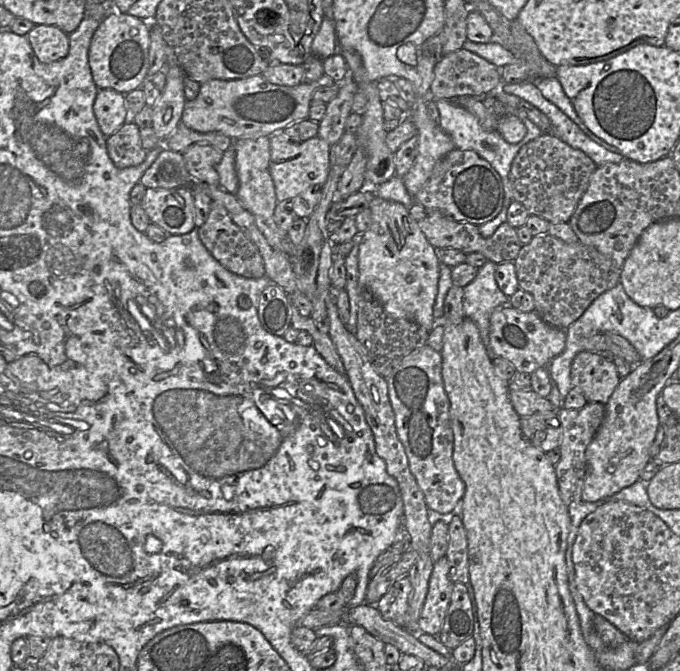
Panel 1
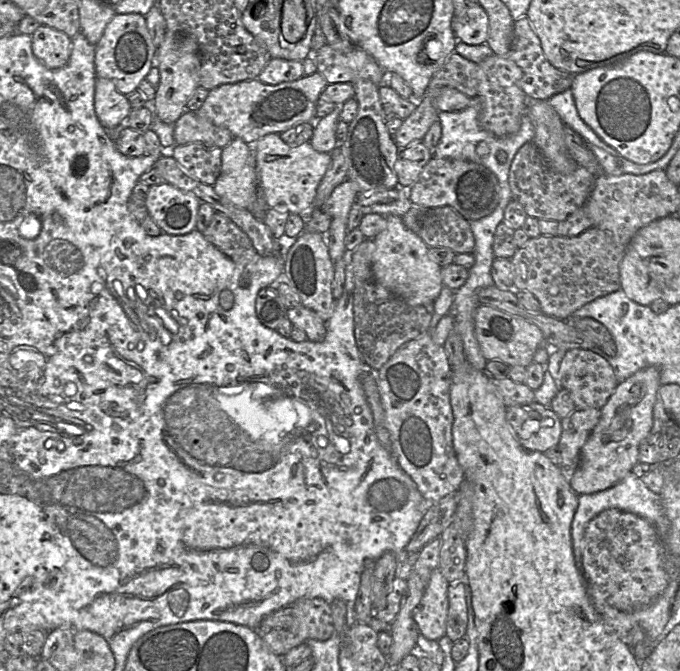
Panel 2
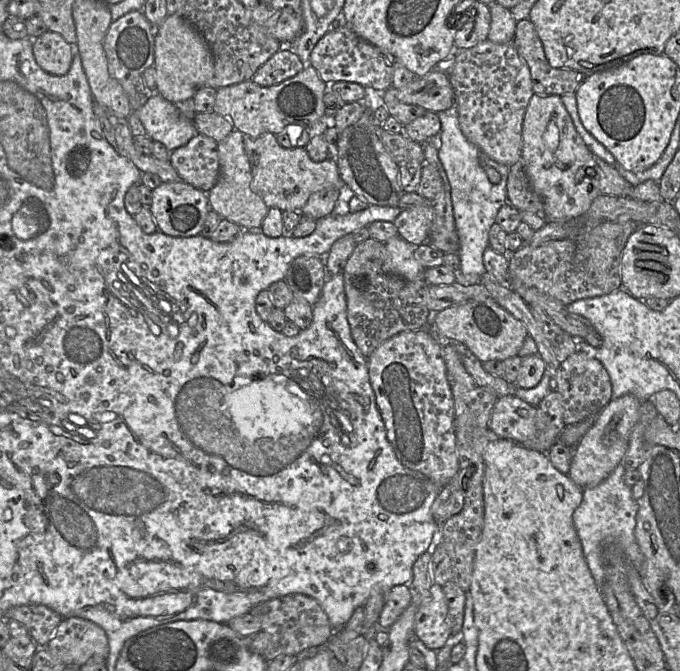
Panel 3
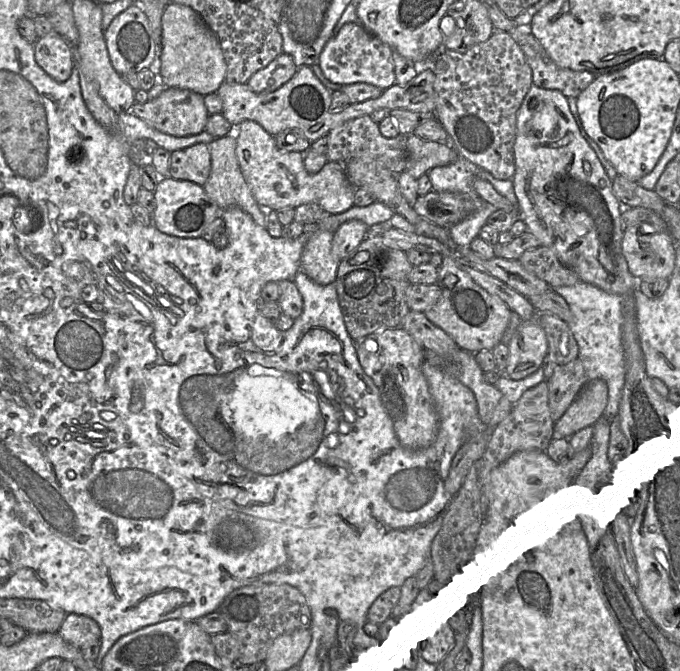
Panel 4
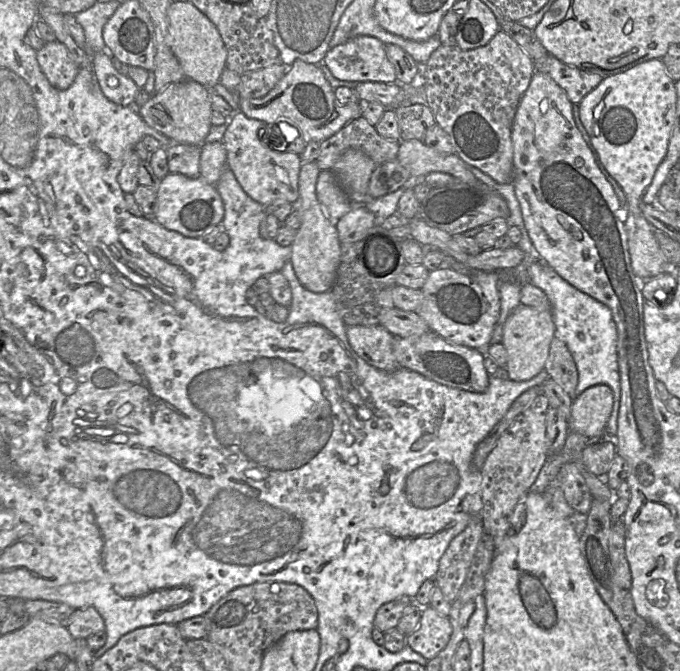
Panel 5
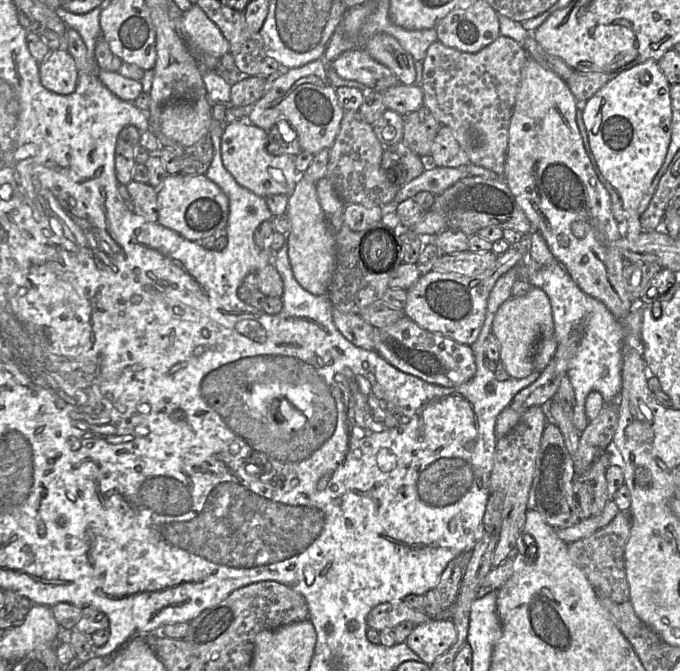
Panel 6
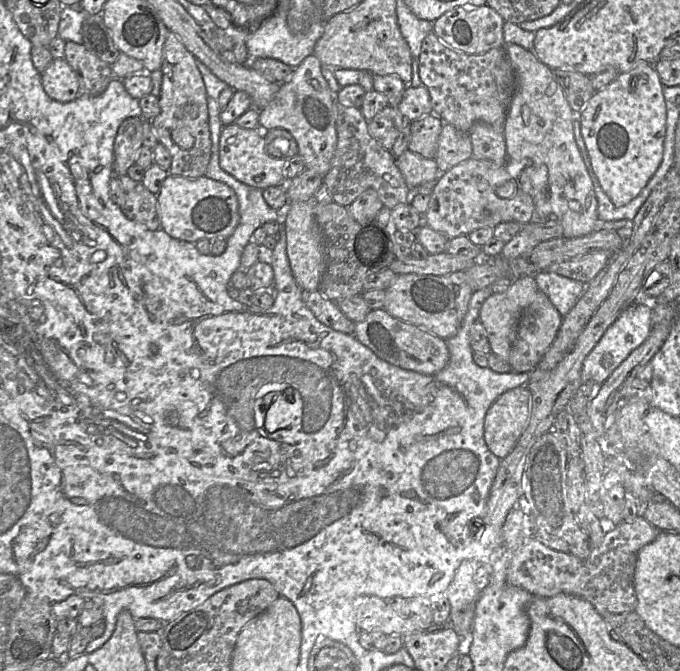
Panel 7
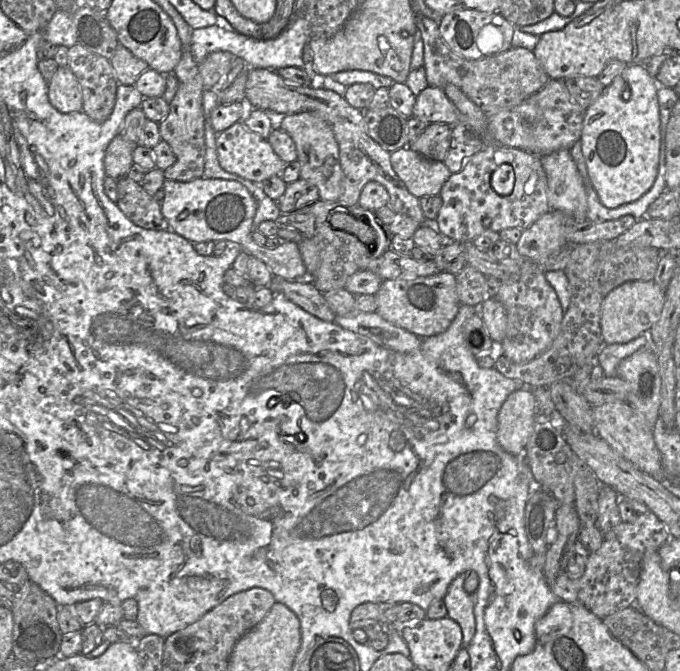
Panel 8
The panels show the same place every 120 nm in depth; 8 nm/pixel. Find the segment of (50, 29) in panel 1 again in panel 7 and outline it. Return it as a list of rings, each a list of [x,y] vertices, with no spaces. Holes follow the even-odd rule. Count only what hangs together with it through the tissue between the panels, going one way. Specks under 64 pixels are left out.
[[[65,58],[53,59],[41,80],[47,95],[58,102],[71,102],[82,95],[78,77]]]

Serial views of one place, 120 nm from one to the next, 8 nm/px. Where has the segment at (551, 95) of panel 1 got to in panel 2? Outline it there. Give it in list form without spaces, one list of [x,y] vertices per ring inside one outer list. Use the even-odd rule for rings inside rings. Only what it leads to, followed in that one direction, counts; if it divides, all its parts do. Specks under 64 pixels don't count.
[[[570,89],[553,95],[547,102],[556,110],[564,124],[579,134],[585,142],[590,142],[611,155],[619,155],[614,148],[603,142],[580,118]]]

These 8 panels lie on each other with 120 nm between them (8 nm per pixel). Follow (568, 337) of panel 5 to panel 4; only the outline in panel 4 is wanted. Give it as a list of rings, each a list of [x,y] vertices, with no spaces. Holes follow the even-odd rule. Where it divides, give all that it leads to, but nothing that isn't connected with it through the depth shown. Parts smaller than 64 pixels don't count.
[[[584,282],[572,286],[559,286],[552,290],[564,298],[572,312],[572,321],[567,324],[578,344],[578,358],[583,364],[589,381],[603,380],[608,386],[608,404],[604,415],[612,421],[618,418],[626,375],[622,345],[621,298]]]

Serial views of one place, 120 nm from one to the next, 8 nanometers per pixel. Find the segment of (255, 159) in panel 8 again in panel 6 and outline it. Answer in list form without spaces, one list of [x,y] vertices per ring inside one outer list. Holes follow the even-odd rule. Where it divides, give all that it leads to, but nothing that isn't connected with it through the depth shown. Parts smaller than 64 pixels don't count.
[[[250,122],[226,123],[221,138],[222,163],[239,185],[260,197],[275,194],[289,196],[300,176],[295,168],[295,156],[270,154],[267,139],[268,132]]]

